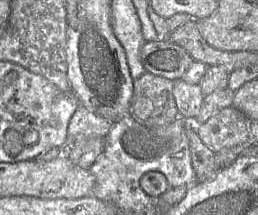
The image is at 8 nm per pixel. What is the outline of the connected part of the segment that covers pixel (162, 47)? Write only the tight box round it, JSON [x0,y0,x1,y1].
[140,39,194,81]

